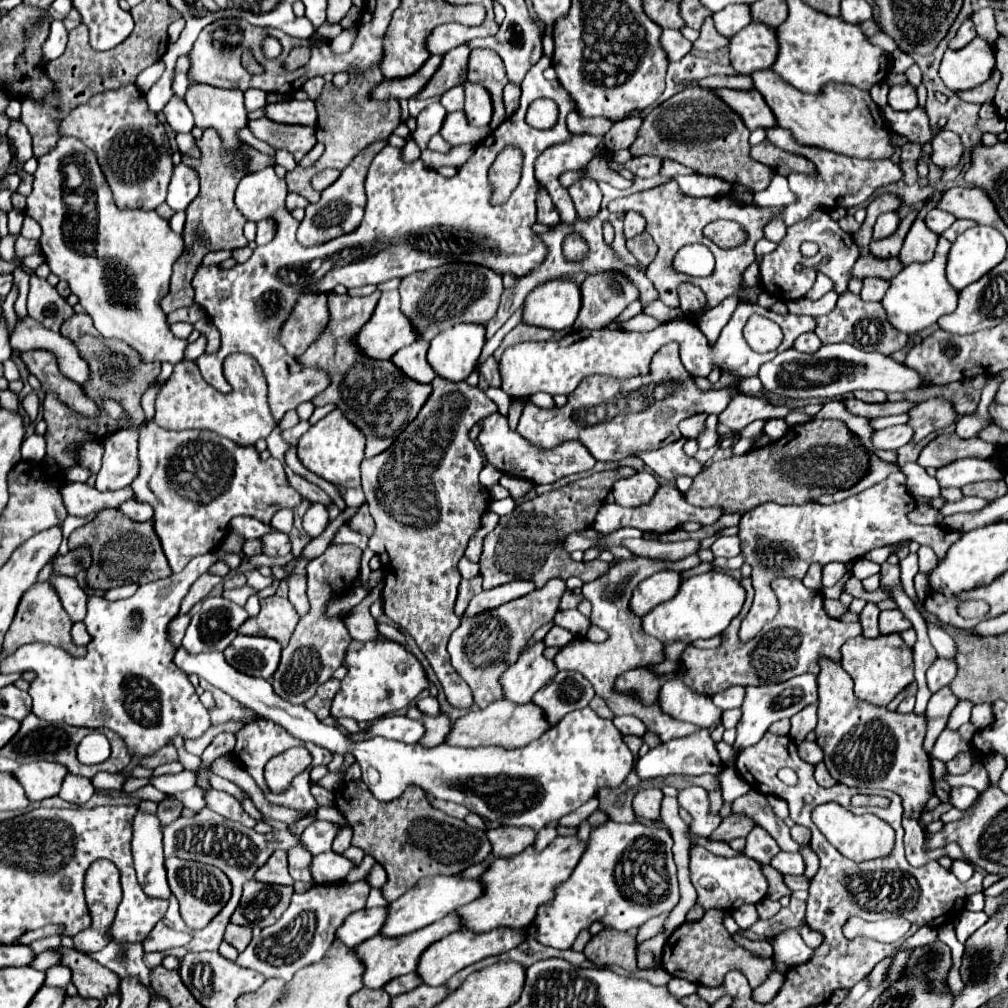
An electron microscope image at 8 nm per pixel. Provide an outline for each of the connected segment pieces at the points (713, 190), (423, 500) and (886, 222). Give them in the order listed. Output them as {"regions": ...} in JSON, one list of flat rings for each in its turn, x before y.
{"regions":[[[695,173,678,175,673,180,679,183,679,188,685,195,692,197,722,196,732,189,732,184,725,182,725,180]],[[437,376,431,386,432,392,425,406,417,418,401,432,401,436,379,456,361,462,361,486,371,508,371,516,377,524,375,534,369,538,369,548,381,558,381,570,385,574,385,614,413,636,421,652,427,656,431,668,435,670,439,682,443,684,447,700,457,708,469,710,473,706,473,696,465,680,461,680,451,666,447,642,453,630,457,630,461,624,461,618,457,618,453,612,457,586,461,582,457,564,463,558,471,534,479,530,481,516,487,512,491,500,489,490,479,482,479,472,483,470,485,462,479,448,469,438,469,430,491,412,497,412,497,406,485,396,485,392,471,388,465,381,449,382]],[[897,212,881,214,881,216,877,218,875,230,873,230,873,240,881,240,881,238,887,238,887,236,895,234,897,226,899,226,899,216,897,216]]]}

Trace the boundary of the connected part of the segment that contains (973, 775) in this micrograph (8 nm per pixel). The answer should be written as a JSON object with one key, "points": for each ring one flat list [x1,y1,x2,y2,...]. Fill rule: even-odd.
{"points":[[975,763,964,775,949,775,944,777,945,781,952,787,971,786,979,793,986,790,986,770,981,763]]}

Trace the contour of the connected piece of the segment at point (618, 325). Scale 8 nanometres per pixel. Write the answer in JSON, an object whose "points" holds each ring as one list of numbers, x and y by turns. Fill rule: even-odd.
{"points":[[637,314,637,316,633,316,633,318,629,318,627,322,609,322,605,328,607,330,621,330,621,332,625,332,625,330,629,330,629,332,647,332,647,330,653,330,655,326,659,326,661,322,657,322,657,320,653,320,651,316,645,316,645,314]]}

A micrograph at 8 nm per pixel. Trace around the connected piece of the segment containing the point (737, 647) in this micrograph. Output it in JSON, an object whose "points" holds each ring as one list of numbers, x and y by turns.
{"points":[[741,578,739,582,741,582,741,586,745,586,747,600,745,600,741,614,737,614,737,618,733,618,733,622,725,630,723,642,719,648,699,650,695,646,687,646,685,652,681,654,681,666,669,674,655,674,647,668,627,670,625,674,617,676,615,690,621,694,635,696,639,702,649,706,657,700,661,686,669,680,675,680,675,678,681,680,693,692,705,694,705,696,715,696,717,692,721,692,733,684,739,684,739,686,777,684,777,682,785,682,785,680,805,674,805,672,819,674,819,664,817,664,819,656,829,656,839,662,841,660,839,648,843,646,843,642,861,634,859,622,845,624,845,622,839,622,839,620,829,618,825,614,823,594,819,590,815,590,815,592,809,590,797,578,777,578,777,582,773,582,773,590,777,596,783,596,783,612,779,612,777,618,773,618,773,622,767,624,767,630,761,630,753,640,741,642,737,632,741,626,741,620,745,618,745,614,749,612,751,604,753,604,755,590,751,584,751,578]]}

